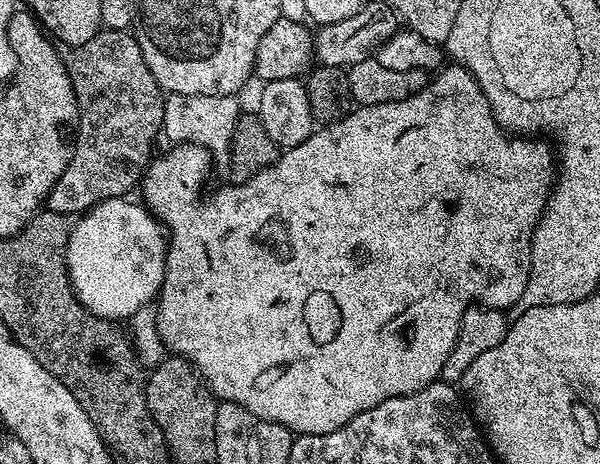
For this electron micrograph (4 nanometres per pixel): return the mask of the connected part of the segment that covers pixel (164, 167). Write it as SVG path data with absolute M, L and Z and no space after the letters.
M458 65L450 66L444 66L435 76L440 75L436 79L434 76L427 82L425 89L413 93L413 97L405 97L401 101L389 101L385 105L356 106L345 118L337 120L336 123L320 126L312 131L308 139L301 141L301 145L286 148L274 164L263 171L257 172L251 180L245 181L244 184L224 185L225 187L221 188L220 191L213 192L208 199L202 199L199 194L202 193L203 186L207 183L207 174L210 173L211 167L213 168L213 156L200 143L177 143L168 146L168 151L160 159L155 157L148 162L141 180L141 191L143 187L141 199L147 210L169 232L165 273L163 274L163 283L159 287L157 310L155 312L157 329L163 338L164 348L172 356L188 359L195 366L195 370L203 378L203 382L207 384L208 389L210 389L216 400L225 403L237 403L245 409L249 409L249 413L253 413L265 421L277 421L289 428L292 433L298 433L299 435L333 433L333 429L341 429L341 425L345 425L353 417L357 417L357 413L365 413L365 409L373 409L377 405L381 405L381 401L389 401L393 397L401 397L402 395L412 395L436 382L439 379L441 369L445 365L445 357L449 357L449 353L457 341L461 317L465 314L468 307L482 305L508 309L507 307L514 308L518 304L521 293L525 291L525 285L529 281L529 273L531 272L531 238L535 232L535 226L539 224L539 219L543 215L547 198L550 197L551 188L557 178L557 159L553 154L552 144L546 138L512 137L508 132L504 131L493 117L489 101L485 97L485 93L481 93L481 85L477 85L473 73L469 73L464 67Z

